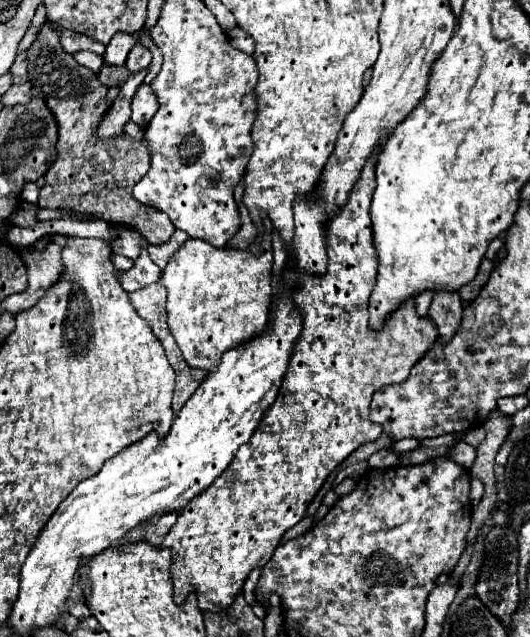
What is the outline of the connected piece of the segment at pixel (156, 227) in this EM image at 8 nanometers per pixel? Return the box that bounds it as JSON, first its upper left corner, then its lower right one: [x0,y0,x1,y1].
[28,23,176,245]

